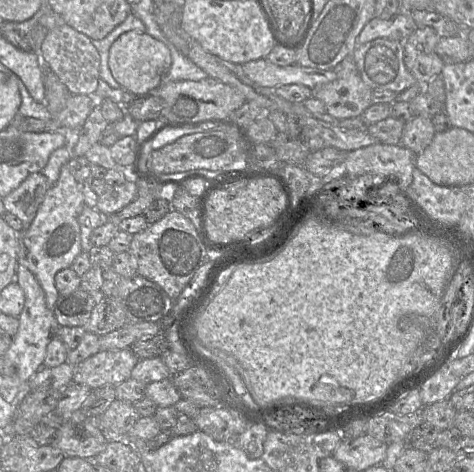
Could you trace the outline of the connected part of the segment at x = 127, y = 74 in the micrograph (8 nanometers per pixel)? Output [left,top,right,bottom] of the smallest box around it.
[109,31,172,96]

